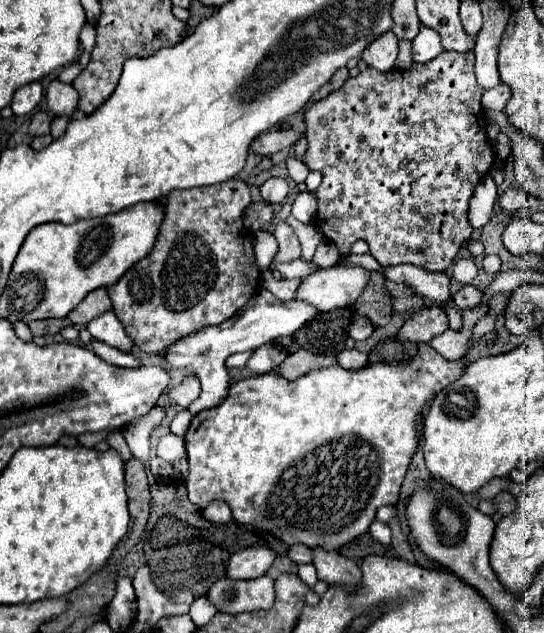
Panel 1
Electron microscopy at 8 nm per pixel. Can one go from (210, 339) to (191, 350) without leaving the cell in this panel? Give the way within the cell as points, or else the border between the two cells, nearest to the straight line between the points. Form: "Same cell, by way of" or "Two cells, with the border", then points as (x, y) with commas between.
Same cell, by way of (200, 344)

